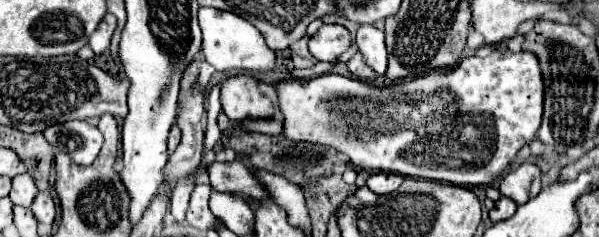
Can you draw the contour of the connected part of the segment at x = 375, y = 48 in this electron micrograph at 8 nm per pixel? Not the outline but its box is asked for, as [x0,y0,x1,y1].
[356,26,386,76]

